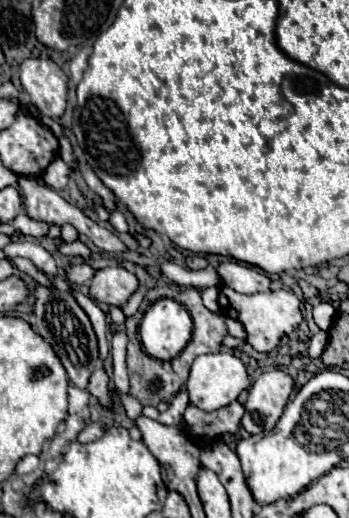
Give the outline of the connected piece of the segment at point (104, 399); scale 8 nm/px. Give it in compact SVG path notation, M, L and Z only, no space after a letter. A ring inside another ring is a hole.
M104 367L96 369L90 375L90 383L88 383L88 391L98 399L98 403L106 409L114 407L114 399L112 399L112 391L110 391L110 377L106 375Z

